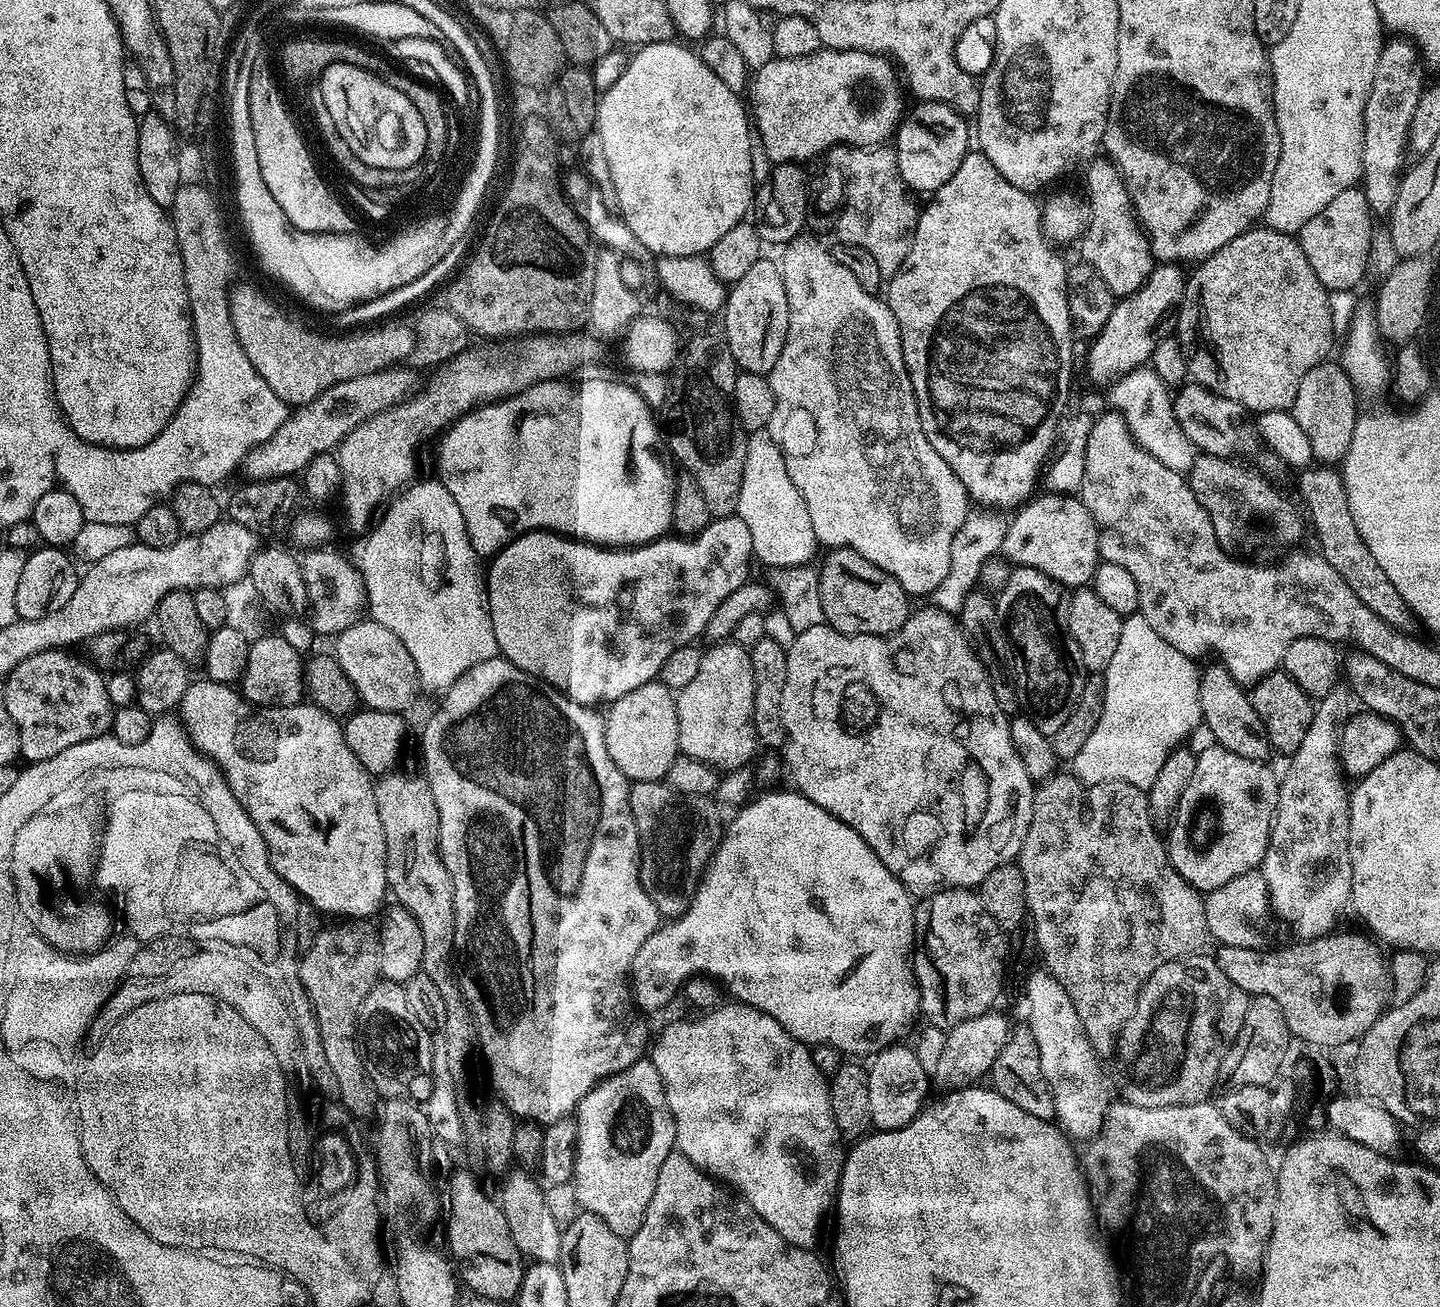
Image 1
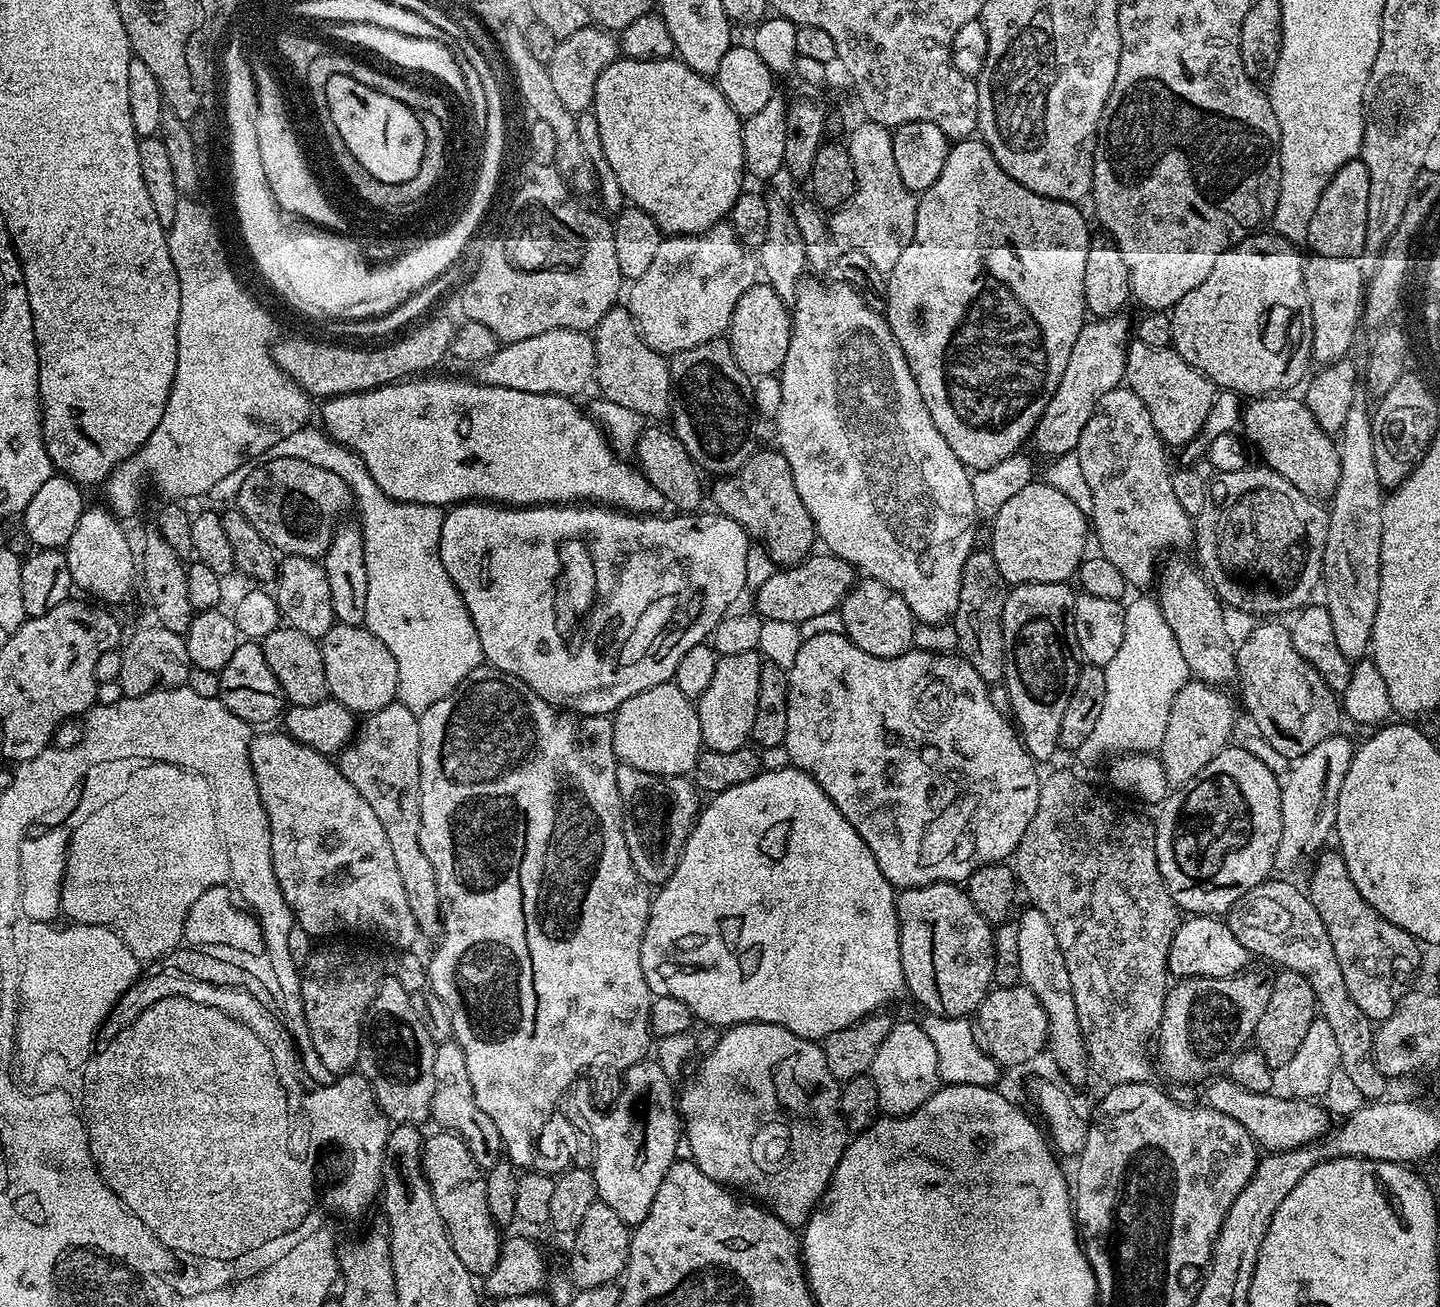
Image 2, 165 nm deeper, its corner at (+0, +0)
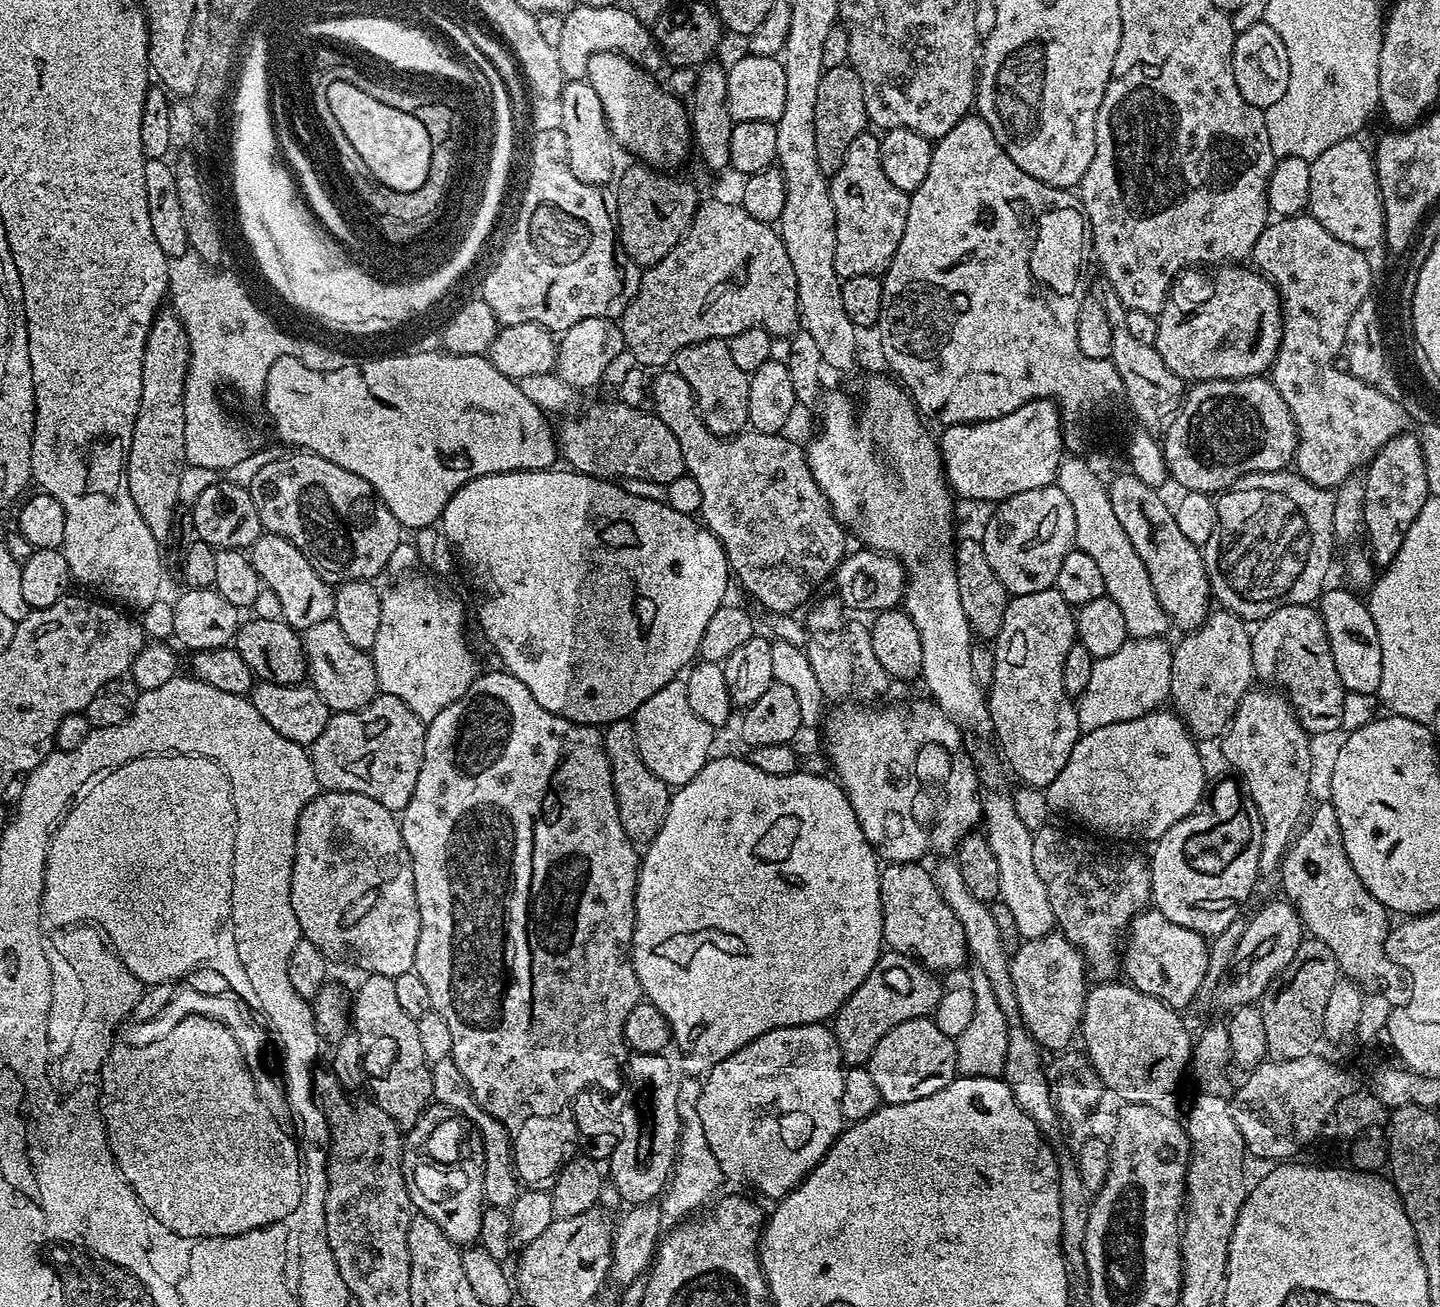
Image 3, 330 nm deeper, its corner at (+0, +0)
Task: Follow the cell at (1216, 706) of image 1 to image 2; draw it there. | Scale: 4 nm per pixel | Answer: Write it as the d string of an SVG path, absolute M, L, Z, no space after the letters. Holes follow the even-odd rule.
M1191 559L1167 560L1158 572L1158 599L1162 618L1166 618L1166 626L1170 626L1174 638L1178 638L1178 650L1182 650L1182 658L1186 658L1189 673L1197 680L1217 686L1227 685L1227 680L1235 681L1236 648L1224 621L1225 605Z

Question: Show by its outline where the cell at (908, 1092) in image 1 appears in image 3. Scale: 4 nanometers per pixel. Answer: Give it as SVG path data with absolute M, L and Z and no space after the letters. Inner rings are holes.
M923 1016L910 1022L902 1022L902 1026L894 1026L878 1046L874 1046L874 1054L866 1065L870 1070L870 1078L878 1086L878 1094L884 1104L901 1104L902 1102L918 1102L918 1098L930 1098L930 1094L938 1094L942 1086L950 1086L950 1082L958 1075L956 1067L956 1041L942 1034L932 1018Z

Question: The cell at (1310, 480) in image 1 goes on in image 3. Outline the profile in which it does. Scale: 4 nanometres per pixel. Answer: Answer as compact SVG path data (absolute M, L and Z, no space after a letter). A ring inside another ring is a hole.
M1263 375L1247 376L1237 380L1201 380L1193 383L1185 391L1184 399L1180 401L1179 408L1172 413L1163 429L1162 447L1164 449L1164 461L1168 463L1168 470L1173 481L1177 480L1181 484L1181 489L1190 492L1207 492L1209 494L1219 494L1229 486L1235 485L1244 476L1249 476L1255 472L1279 472L1287 469L1293 463L1296 454L1296 423L1282 398L1282 394L1273 386L1271 379Z

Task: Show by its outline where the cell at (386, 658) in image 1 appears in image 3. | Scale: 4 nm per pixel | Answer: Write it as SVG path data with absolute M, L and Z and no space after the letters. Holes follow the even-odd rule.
M334 619L318 622L303 633L307 675L310 686L332 712L358 711L366 707L378 693L375 664L367 651L358 649L342 632Z

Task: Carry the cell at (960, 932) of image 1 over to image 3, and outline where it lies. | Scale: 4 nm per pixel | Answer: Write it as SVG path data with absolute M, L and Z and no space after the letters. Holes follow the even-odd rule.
M923 863L889 864L880 870L880 897L884 915L884 943L889 949L909 956L937 974L952 972L969 959L966 934L958 914L946 906L931 871Z

